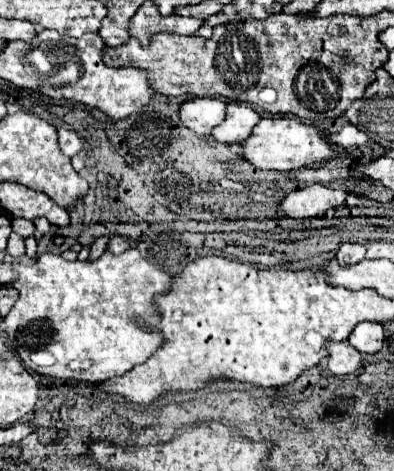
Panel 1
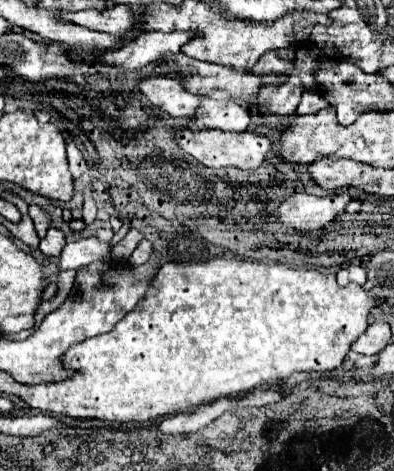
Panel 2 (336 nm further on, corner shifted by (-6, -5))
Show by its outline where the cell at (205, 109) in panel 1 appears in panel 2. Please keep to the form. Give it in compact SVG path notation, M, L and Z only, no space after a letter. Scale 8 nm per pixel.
M152 76L140 82L140 90L146 98L158 106L162 112L174 118L194 118L196 110L202 102L202 96L186 92L186 88L176 78L166 76Z

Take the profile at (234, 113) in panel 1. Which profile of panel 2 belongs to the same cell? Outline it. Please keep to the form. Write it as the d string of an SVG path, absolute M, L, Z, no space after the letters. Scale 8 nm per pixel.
M204 98L196 118L206 128L218 128L218 130L230 130L230 132L244 132L250 124L250 114L244 106L232 100L214 100Z

